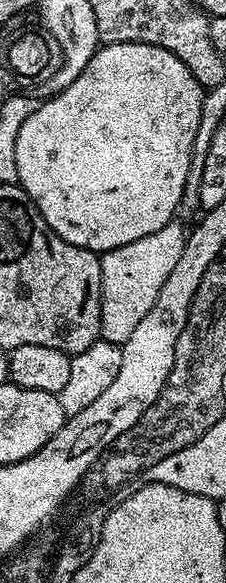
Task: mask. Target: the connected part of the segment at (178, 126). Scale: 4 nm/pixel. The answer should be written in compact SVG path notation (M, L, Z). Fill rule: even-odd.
M109 42L100 45L89 64L85 64L81 76L77 76L77 80L73 80L73 84L69 84L60 94L52 94L50 98L40 101L37 110L21 124L16 150L18 185L33 200L45 224L49 224L49 228L53 228L61 240L77 244L77 248L96 252L121 248L121 244L133 244L133 240L141 240L141 236L149 236L149 232L165 228L165 224L176 217L179 201L185 192L185 176L189 176L189 160L201 119L204 93L204 86L192 76L191 69L165 48L144 42Z

